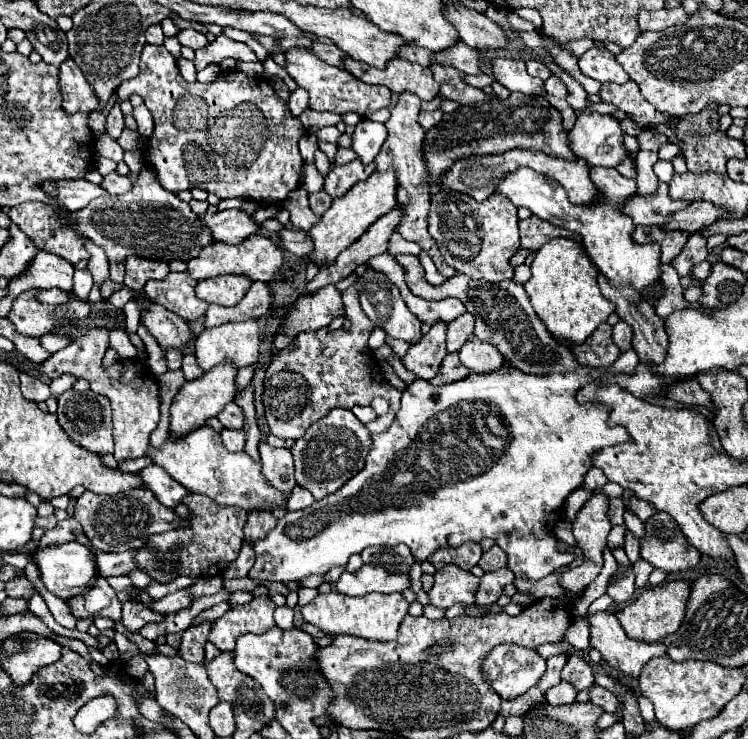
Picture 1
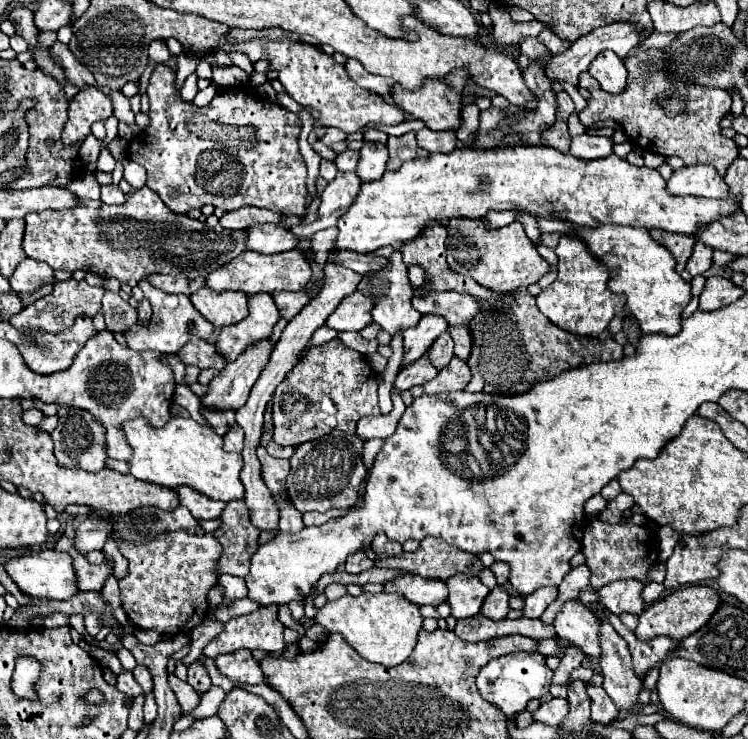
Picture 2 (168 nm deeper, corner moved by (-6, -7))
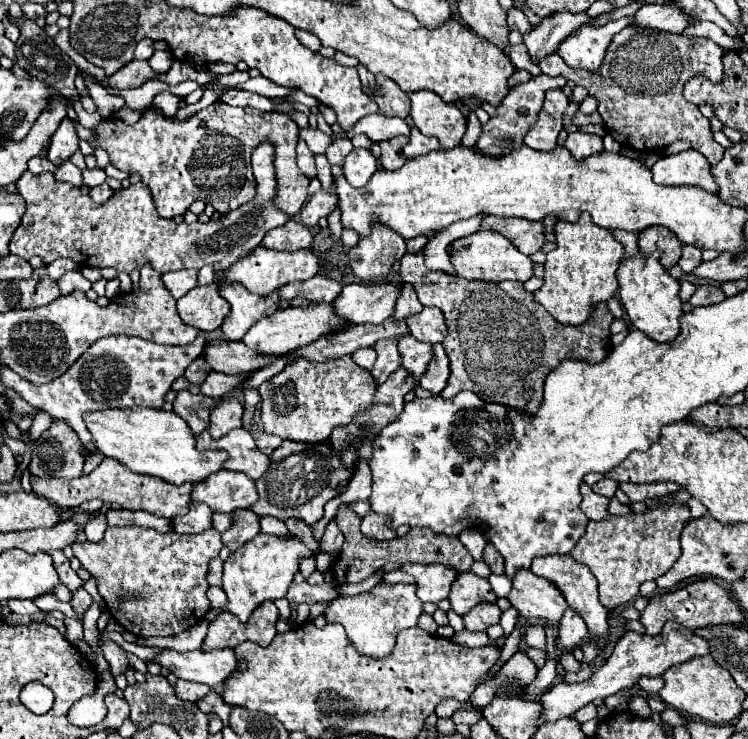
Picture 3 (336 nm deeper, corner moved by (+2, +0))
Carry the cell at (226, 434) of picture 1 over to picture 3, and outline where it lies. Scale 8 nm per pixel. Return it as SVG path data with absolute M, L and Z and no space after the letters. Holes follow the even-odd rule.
M223 399L213 413L211 413L211 423L209 423L209 433L213 439L221 439L227 435L231 429L241 427L241 417L243 417L243 405L237 399Z

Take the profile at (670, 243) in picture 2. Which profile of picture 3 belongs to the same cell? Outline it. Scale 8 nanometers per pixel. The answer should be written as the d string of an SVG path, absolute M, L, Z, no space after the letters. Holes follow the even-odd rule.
M649 227L649 229L643 229L639 233L639 249L643 253L661 251L663 253L661 255L661 265L665 265L665 269L669 269L679 261L683 243L677 239L677 235L671 229Z

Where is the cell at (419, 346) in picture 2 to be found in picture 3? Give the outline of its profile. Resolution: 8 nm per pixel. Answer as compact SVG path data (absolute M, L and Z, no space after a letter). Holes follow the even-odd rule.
M383 339L375 345L377 361L371 369L371 375L375 377L375 381L379 385L389 377L389 373L393 373L401 365L401 355L397 349L397 343L399 343L399 339Z

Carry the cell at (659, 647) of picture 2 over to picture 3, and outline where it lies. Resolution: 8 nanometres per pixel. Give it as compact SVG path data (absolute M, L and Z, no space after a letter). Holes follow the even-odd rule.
M673 621L665 623L665 627L661 629L661 633L649 637L649 635L639 635L635 631L627 631L619 637L611 657L605 661L605 665L601 665L591 679L583 681L583 683L557 683L555 687L547 689L539 699L545 705L543 711L543 719L541 723L547 721L557 721L561 717L573 715L577 709L581 709L583 705L595 701L595 699L605 699L625 687L635 685L641 677L657 677L661 675L665 669L669 669L669 665L675 663L683 663L693 659L695 655L707 655L709 649L705 645L705 641L701 637L697 637L693 631L685 629L683 625L675 625Z

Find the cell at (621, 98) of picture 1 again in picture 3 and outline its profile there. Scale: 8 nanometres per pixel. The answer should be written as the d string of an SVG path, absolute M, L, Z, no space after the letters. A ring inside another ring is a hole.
M623 29L613 37L601 73L569 67L557 53L539 61L539 69L545 75L561 75L585 87L597 99L609 135L623 147L655 153L675 141L691 141L691 149L703 153L711 165L717 165L723 157L723 147L715 143L709 119L701 115L697 105L683 97L683 87L697 75L711 83L721 83L723 53L711 39L691 39L675 33L633 33L633 29Z

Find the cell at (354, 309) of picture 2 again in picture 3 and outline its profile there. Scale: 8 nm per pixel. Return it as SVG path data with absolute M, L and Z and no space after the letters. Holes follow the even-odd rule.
M385 281L385 285L351 283L345 285L341 295L333 301L335 315L347 323L383 323L393 315L399 285Z

